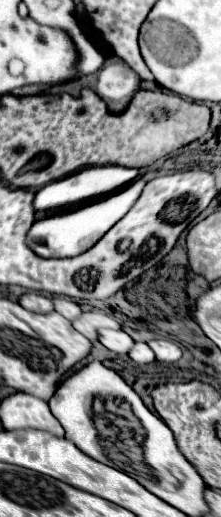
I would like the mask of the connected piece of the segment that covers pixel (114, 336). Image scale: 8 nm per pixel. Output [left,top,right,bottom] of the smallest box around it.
[98,328,134,354]

